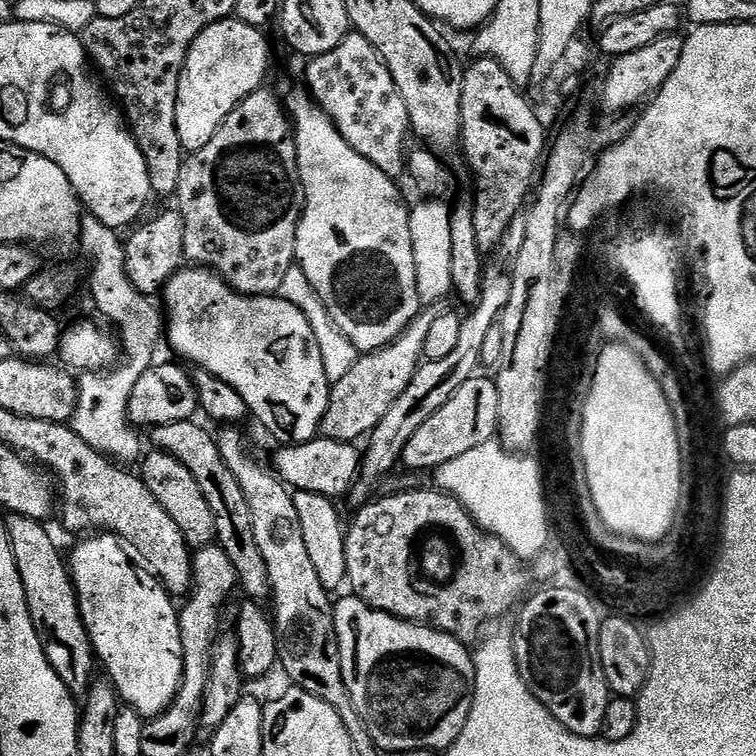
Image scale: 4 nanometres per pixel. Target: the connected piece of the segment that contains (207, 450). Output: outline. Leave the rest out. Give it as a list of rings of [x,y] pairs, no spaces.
[[[192,420],[163,424],[151,429],[150,436],[152,436],[151,447],[155,451],[165,452],[174,458],[178,458],[178,462],[182,462],[182,466],[186,466],[186,470],[190,470],[190,474],[194,474],[194,479],[198,481],[198,487],[201,488],[202,495],[205,496],[206,502],[210,506],[210,511],[214,513],[216,544],[226,554],[226,558],[230,558],[230,562],[236,571],[239,587],[242,592],[244,588],[245,594],[248,595],[245,597],[252,602],[267,601],[272,594],[272,583],[266,566],[266,558],[262,558],[262,550],[258,550],[258,542],[254,542],[254,530],[250,522],[250,502],[246,502],[246,494],[242,494],[242,486],[238,486],[234,474],[230,474],[226,462],[222,462],[222,454],[216,445],[216,436],[213,433],[208,433],[204,428],[199,428],[196,422]]]

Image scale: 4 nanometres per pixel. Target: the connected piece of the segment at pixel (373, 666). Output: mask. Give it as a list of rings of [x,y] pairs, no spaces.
[[[354,594],[334,604],[336,637],[346,690],[364,719],[377,749],[407,754],[410,750],[443,753],[460,736],[472,709],[476,689],[476,661],[469,645],[429,624],[415,624],[372,608]]]

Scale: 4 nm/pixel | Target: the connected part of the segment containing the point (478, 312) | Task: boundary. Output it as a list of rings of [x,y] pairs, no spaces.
[[[523,215],[516,216],[514,222],[510,222],[510,230],[506,230],[498,249],[500,260],[494,261],[493,264],[491,261],[485,267],[480,300],[471,305],[467,311],[468,316],[463,317],[462,335],[458,338],[458,346],[453,353],[447,358],[424,360],[416,369],[414,378],[410,378],[410,386],[406,386],[406,390],[402,390],[402,394],[394,398],[394,406],[386,410],[382,422],[378,422],[378,426],[367,437],[368,449],[363,449],[360,475],[350,493],[350,500],[353,500],[356,506],[369,503],[370,498],[377,495],[376,487],[395,470],[396,464],[398,468],[406,450],[406,442],[410,442],[414,430],[420,429],[435,412],[442,410],[442,406],[446,406],[446,402],[450,402],[450,398],[458,394],[461,386],[469,378],[477,375],[482,364],[482,346],[486,343],[486,334],[490,334],[495,324],[499,324],[500,317],[510,302],[512,267],[522,250],[522,242],[526,242],[527,225],[528,221]]]

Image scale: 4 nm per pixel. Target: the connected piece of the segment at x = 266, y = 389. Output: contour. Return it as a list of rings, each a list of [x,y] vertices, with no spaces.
[[[199,266],[181,267],[180,271],[175,272],[164,285],[163,296],[164,304],[162,303],[162,308],[166,313],[166,344],[169,344],[178,355],[185,356],[189,360],[189,362],[187,361],[189,365],[197,364],[195,366],[197,369],[214,374],[222,382],[234,386],[234,390],[238,390],[238,394],[242,394],[242,398],[254,420],[256,416],[257,422],[277,440],[275,442],[277,445],[305,444],[317,439],[320,423],[326,414],[326,406],[328,405],[330,378],[326,374],[326,366],[322,366],[322,350],[318,350],[318,338],[314,334],[310,322],[306,322],[306,314],[302,314],[302,310],[298,310],[298,306],[286,302],[283,296],[279,294],[274,296],[243,296],[240,292],[233,290],[222,277],[217,276],[211,269]]]

